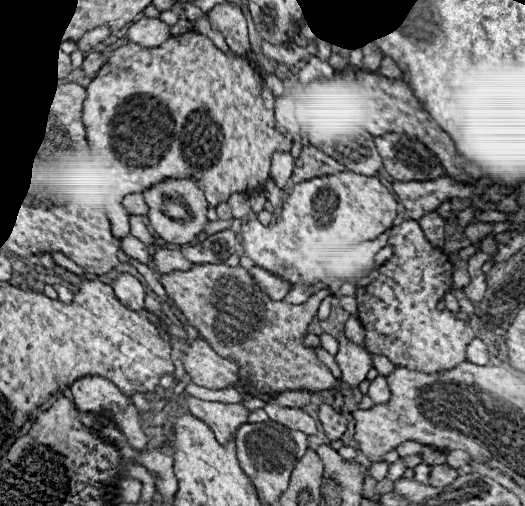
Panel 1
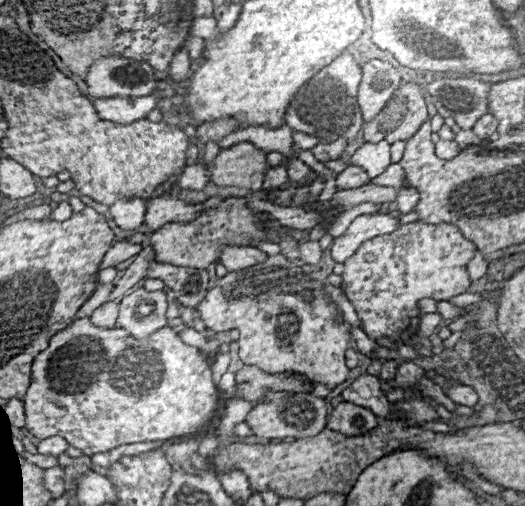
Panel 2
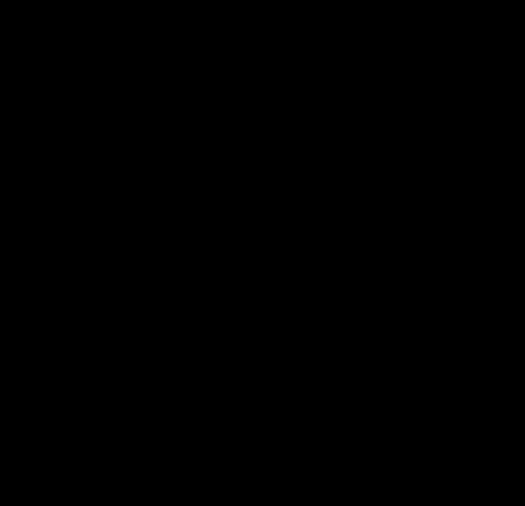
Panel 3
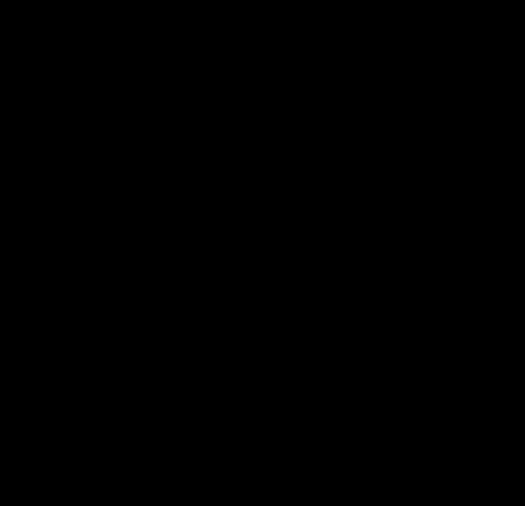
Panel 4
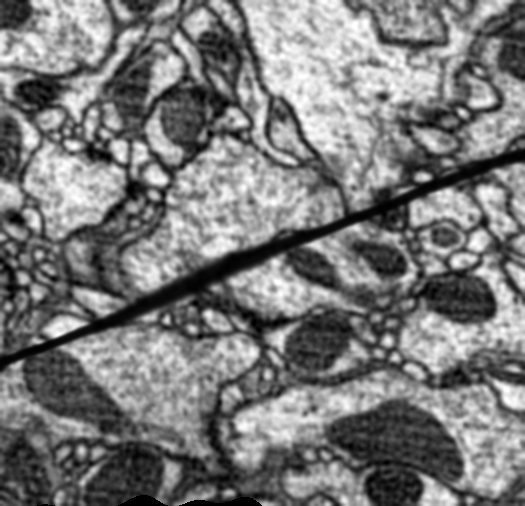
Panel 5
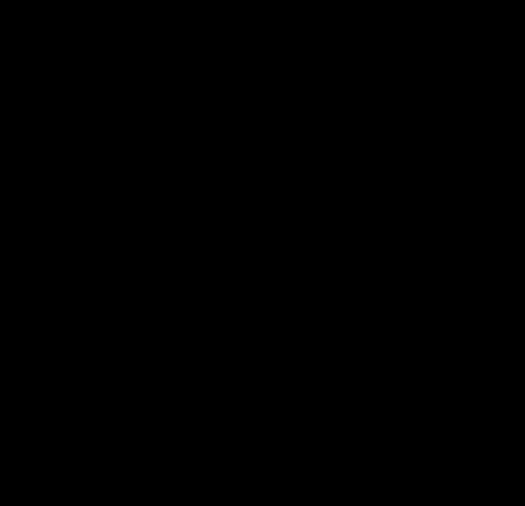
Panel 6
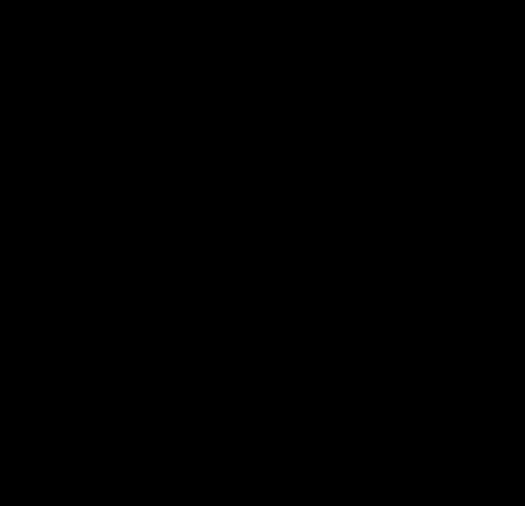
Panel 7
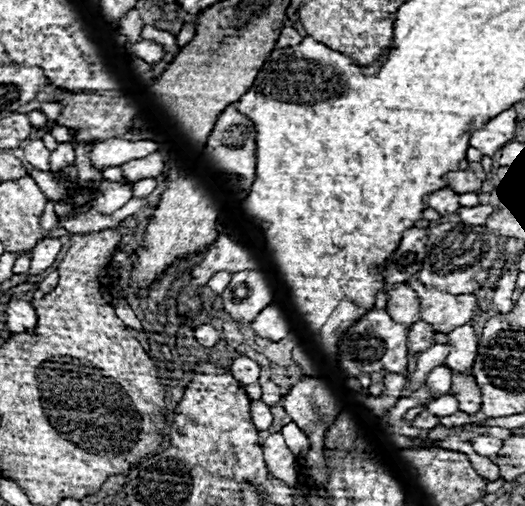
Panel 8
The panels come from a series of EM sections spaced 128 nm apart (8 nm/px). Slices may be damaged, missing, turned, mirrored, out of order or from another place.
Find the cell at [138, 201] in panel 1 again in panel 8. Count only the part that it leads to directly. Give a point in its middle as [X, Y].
[462, 347]

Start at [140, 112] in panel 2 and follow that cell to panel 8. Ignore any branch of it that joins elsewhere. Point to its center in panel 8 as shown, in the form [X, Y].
[499, 130]

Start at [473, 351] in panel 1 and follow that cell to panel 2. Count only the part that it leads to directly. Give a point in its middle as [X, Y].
[478, 268]

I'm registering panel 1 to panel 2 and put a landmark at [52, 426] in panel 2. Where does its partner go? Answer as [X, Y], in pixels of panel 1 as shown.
[132, 54]

